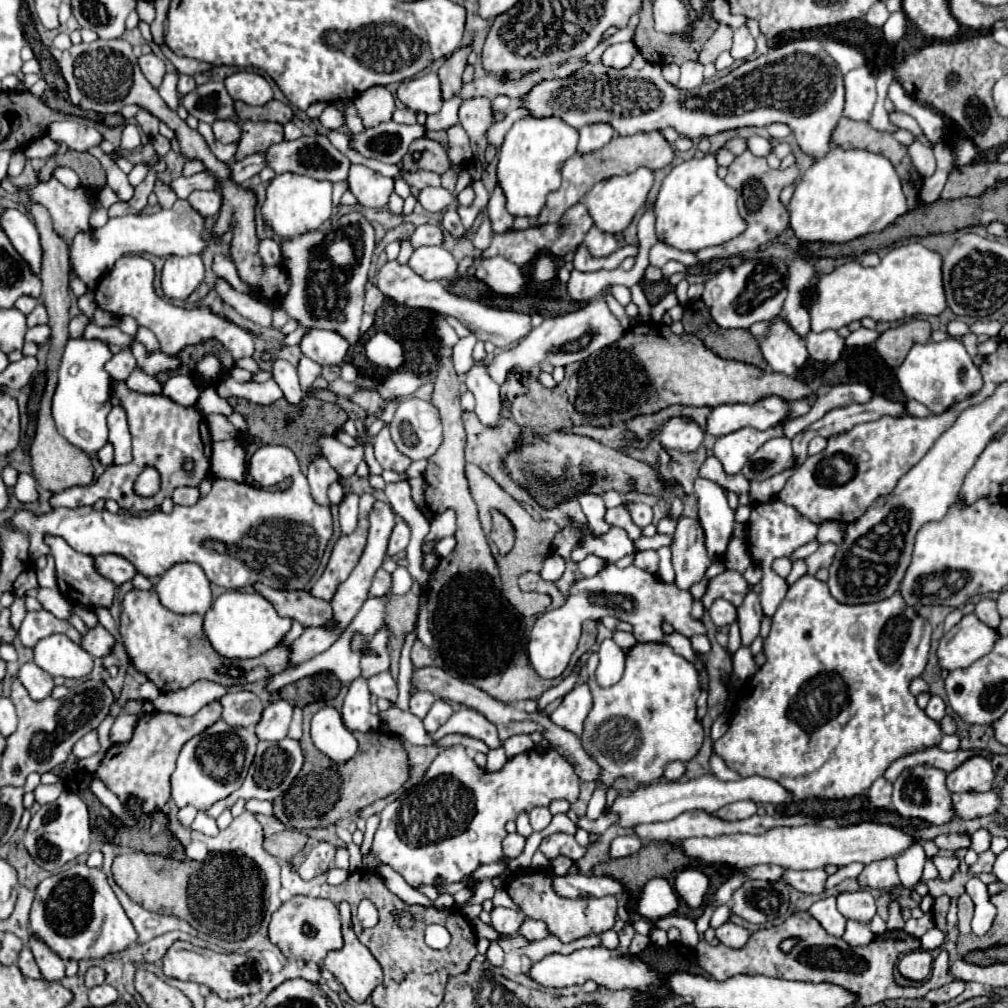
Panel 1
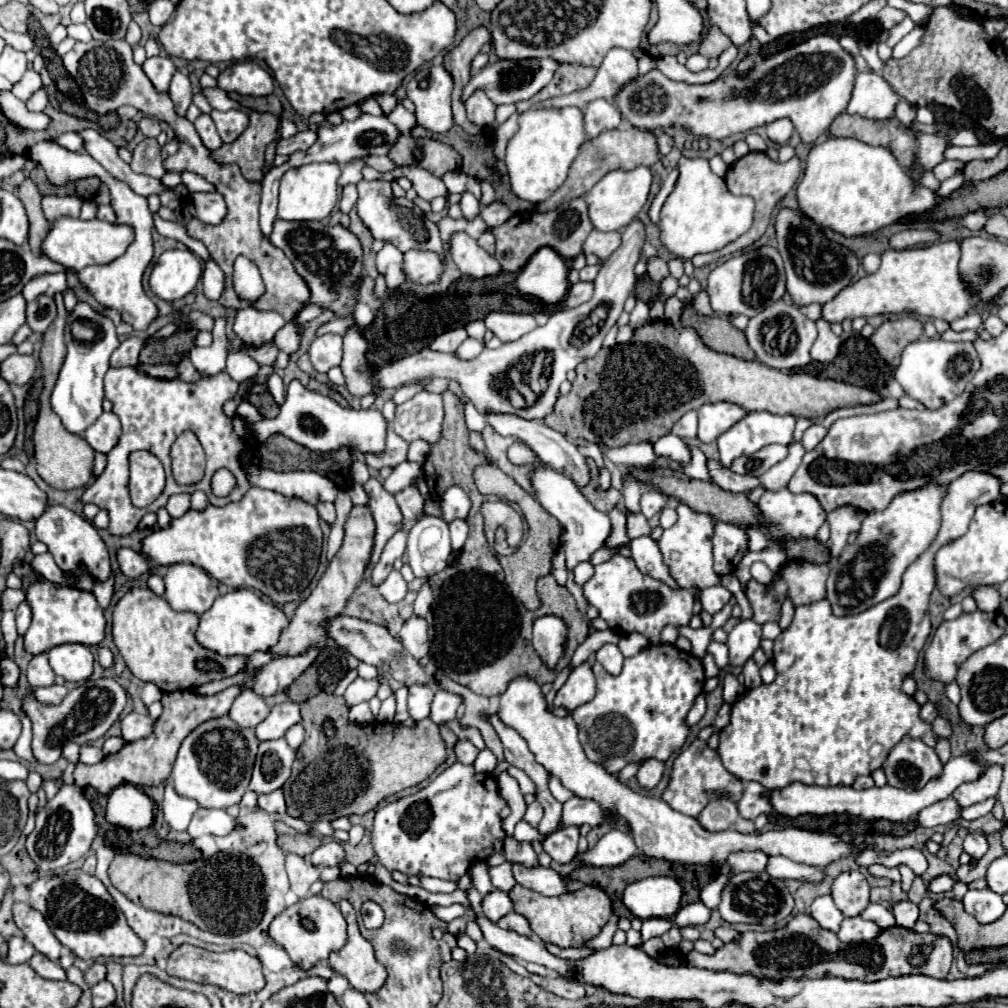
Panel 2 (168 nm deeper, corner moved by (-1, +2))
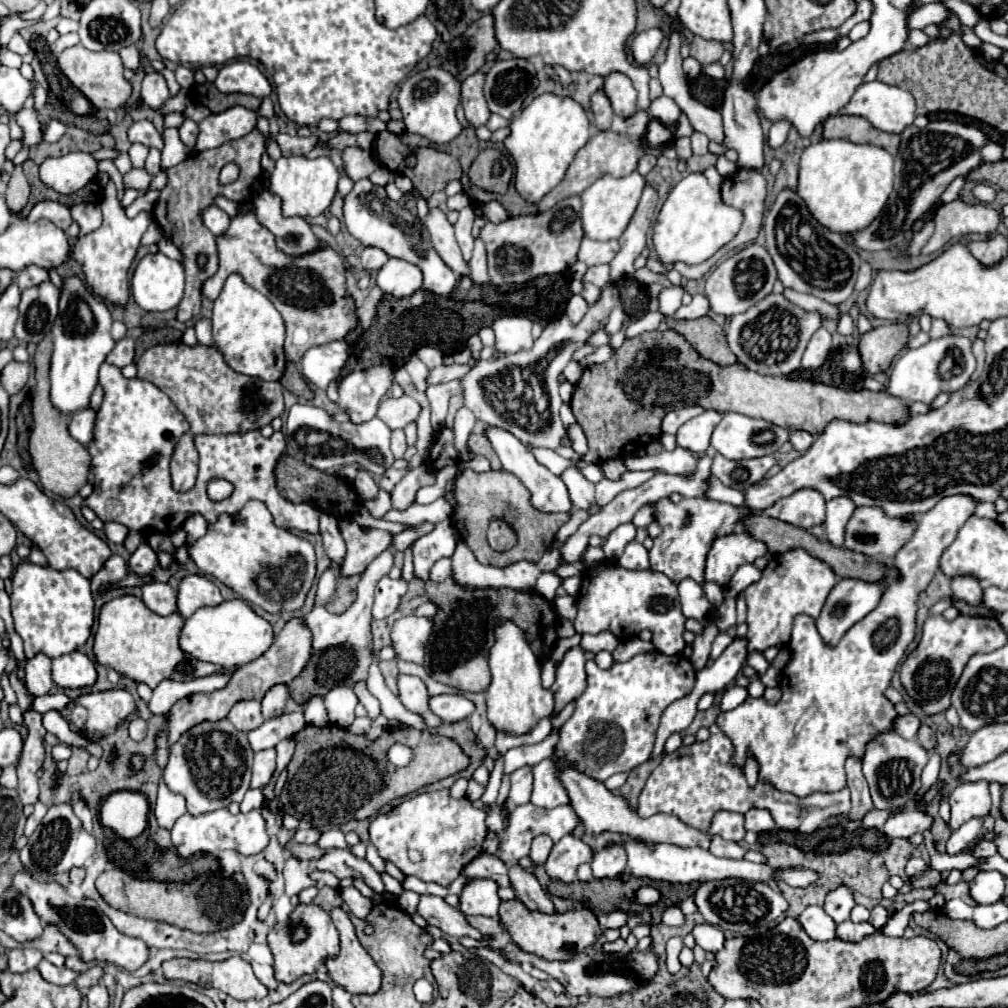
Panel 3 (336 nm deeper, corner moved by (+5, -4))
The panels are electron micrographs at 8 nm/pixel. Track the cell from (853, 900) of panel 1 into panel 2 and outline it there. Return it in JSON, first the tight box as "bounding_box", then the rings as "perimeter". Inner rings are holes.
{"bounding_box":[832,870,870,916],"perimeter":[[[860,870],[840,874],[832,884],[832,898],[844,916],[860,916],[870,904],[870,886]]]}

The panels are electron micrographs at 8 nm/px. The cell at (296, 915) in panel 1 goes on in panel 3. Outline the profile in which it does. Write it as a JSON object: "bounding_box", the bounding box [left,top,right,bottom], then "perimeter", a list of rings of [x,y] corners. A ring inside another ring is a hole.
{"bounding_box":[268,904,340,984],"perimeter":[[[298,904],[286,922],[276,924],[270,930],[268,944],[274,954],[274,978],[284,984],[292,984],[304,974],[314,974],[318,966],[322,966],[328,958],[336,958],[340,950],[338,930],[330,914],[316,904]]]}

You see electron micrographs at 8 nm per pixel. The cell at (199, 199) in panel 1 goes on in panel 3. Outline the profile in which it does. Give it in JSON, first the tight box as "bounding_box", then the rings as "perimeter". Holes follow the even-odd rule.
{"bounding_box":[202,206,230,236],"perimeter":[[[208,206],[202,212],[202,220],[204,220],[204,226],[214,236],[222,236],[228,230],[228,226],[230,226],[230,216],[224,210],[220,210],[218,206]]]}

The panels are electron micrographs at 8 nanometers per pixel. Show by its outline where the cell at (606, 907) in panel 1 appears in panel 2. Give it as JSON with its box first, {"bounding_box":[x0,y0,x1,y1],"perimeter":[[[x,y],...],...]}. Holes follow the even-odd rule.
{"bounding_box":[508,884,612,948],"perimeter":[[[516,884],[508,894],[510,894],[512,902],[514,902],[514,910],[518,914],[522,914],[530,922],[532,930],[544,942],[552,942],[552,944],[556,944],[560,948],[582,946],[586,940],[600,934],[602,926],[612,916],[612,900],[610,900],[610,896],[604,890],[596,888],[596,886],[584,886],[582,890],[566,892],[566,894],[556,896],[556,898],[548,898],[548,896],[540,896],[538,892],[532,892],[532,890]]]}

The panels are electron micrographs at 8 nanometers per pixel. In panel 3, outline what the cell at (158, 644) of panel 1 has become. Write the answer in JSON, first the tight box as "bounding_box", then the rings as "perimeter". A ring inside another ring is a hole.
{"bounding_box":[94,594,220,688],"perimeter":[[[130,594],[112,598],[100,608],[98,630],[94,634],[94,656],[100,664],[114,668],[134,682],[146,682],[150,688],[156,688],[164,678],[192,680],[218,672],[220,666],[216,664],[184,658],[184,652],[178,646],[182,626],[184,620],[176,612],[170,616],[158,616],[150,612],[140,598]]]}

